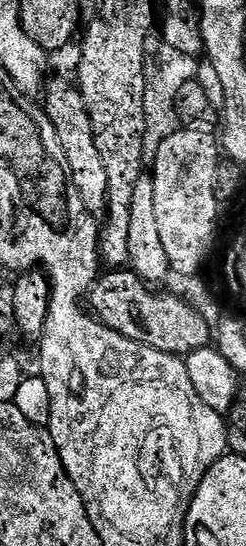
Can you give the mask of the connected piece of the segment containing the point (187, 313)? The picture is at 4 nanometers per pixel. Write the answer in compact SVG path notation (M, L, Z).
M107 270L100 275L95 287L89 293L89 308L100 322L109 326L109 330L117 330L117 334L121 334L133 342L141 342L153 350L168 352L180 358L186 358L193 350L201 350L212 343L211 329L197 309L171 292L155 291L159 290L142 280L134 270Z

